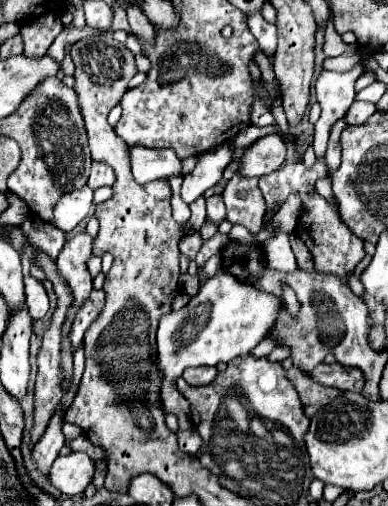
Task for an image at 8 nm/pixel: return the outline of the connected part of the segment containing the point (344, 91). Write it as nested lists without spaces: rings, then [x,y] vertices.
[[[363,67],[351,69],[347,73],[331,73],[321,71],[315,83],[315,95],[321,105],[321,117],[315,123],[315,137],[313,137],[313,151],[317,157],[325,157],[327,141],[331,127],[343,119],[355,99],[355,81],[363,73]]]

